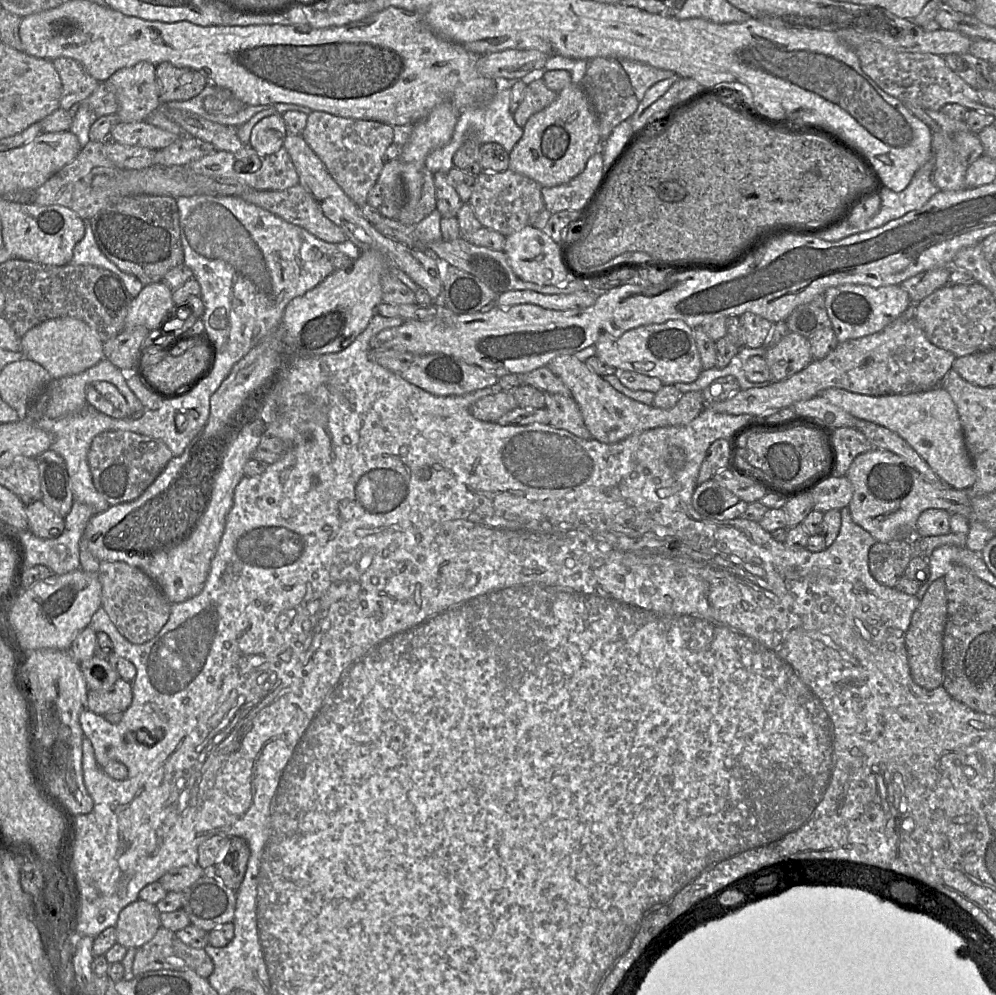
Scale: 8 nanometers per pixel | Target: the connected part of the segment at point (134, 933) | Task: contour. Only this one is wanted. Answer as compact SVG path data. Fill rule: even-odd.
M136 900L124 907L115 925L117 942L125 948L136 948L149 942L161 928L160 912L154 904Z

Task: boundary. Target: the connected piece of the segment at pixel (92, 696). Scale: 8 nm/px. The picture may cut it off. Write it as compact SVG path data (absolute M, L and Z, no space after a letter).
M120 677L108 690L89 690L87 708L104 716L111 710L124 712L131 705L132 699L132 682Z

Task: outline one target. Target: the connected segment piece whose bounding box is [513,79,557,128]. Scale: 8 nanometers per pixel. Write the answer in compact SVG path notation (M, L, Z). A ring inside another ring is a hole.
M534 79L527 84L524 98L513 114L515 122L524 128L533 114L548 107L556 97L557 93L549 89L542 79Z

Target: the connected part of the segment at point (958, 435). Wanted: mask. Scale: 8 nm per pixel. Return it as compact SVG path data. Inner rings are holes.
M934 387L915 393L878 396L830 388L820 395L860 420L874 422L897 433L913 447L945 484L956 489L969 489L975 483L977 473L965 445L956 405L943 388Z

